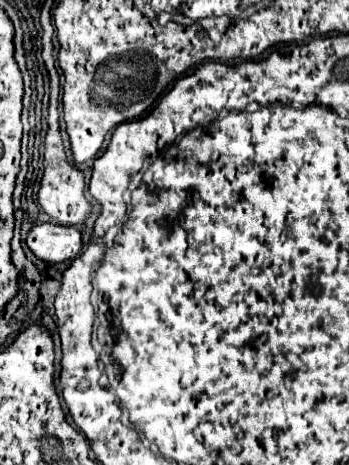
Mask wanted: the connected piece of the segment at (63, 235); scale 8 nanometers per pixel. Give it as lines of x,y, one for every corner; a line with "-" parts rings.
37,224
27,236
27,246
43,262
57,264
75,258
81,252
83,242
79,230
73,226

